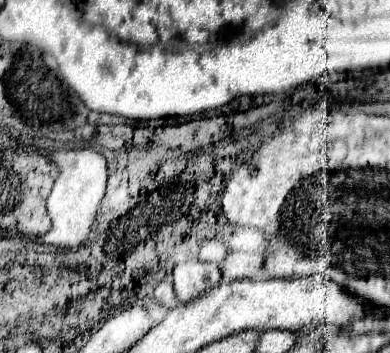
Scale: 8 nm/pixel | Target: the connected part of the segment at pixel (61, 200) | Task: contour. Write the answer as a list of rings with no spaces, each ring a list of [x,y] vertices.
[[[90,147],[72,149],[72,151],[56,151],[56,153],[52,153],[52,159],[60,167],[60,175],[54,181],[52,193],[46,201],[46,209],[52,219],[52,229],[44,237],[40,237],[40,241],[58,245],[64,249],[80,247],[92,231],[92,225],[94,225],[96,213],[98,213],[98,205],[106,191],[106,181],[108,181],[106,159],[102,153],[96,153]]]

